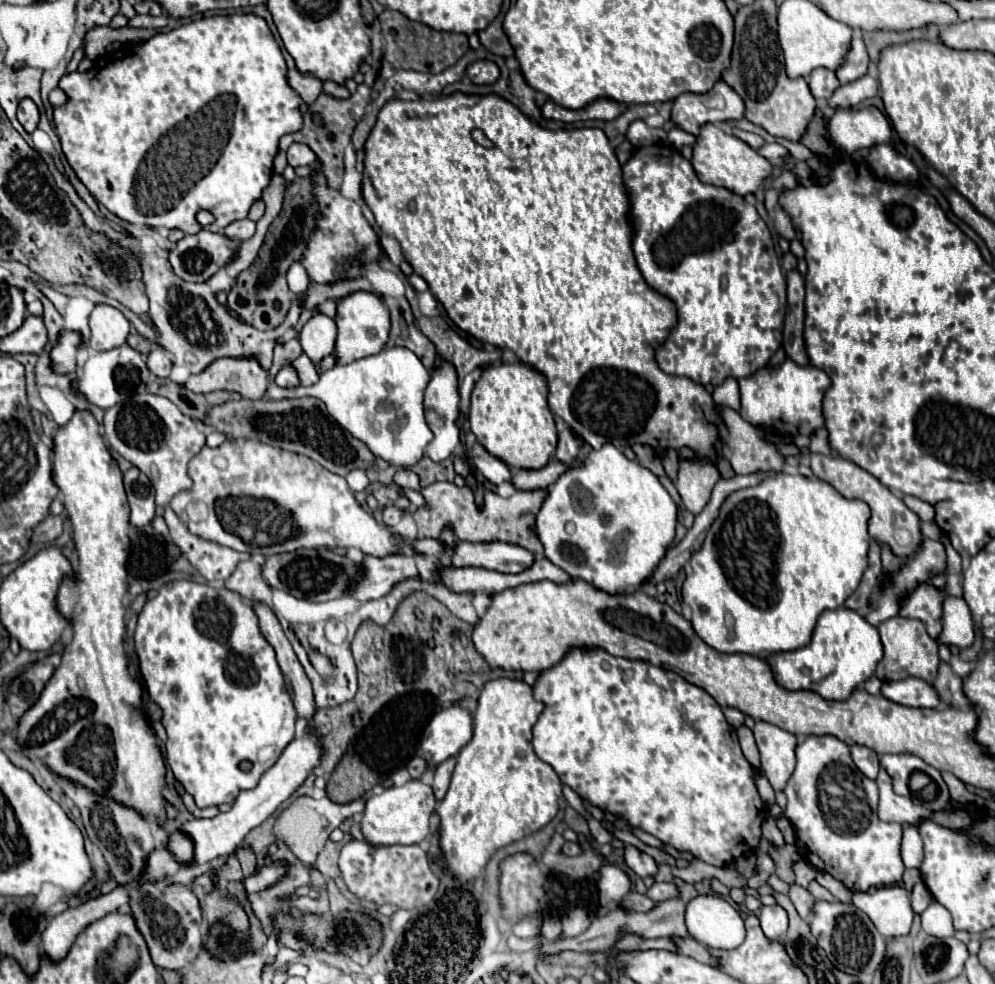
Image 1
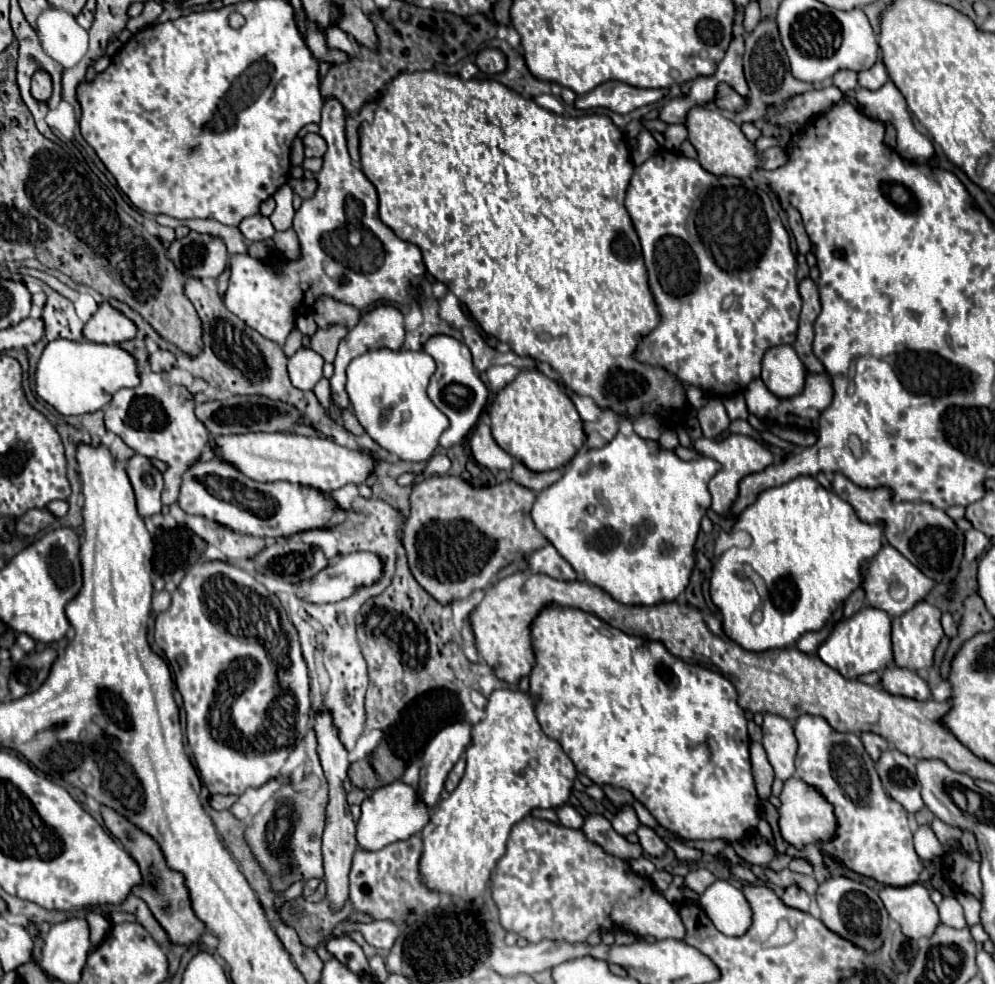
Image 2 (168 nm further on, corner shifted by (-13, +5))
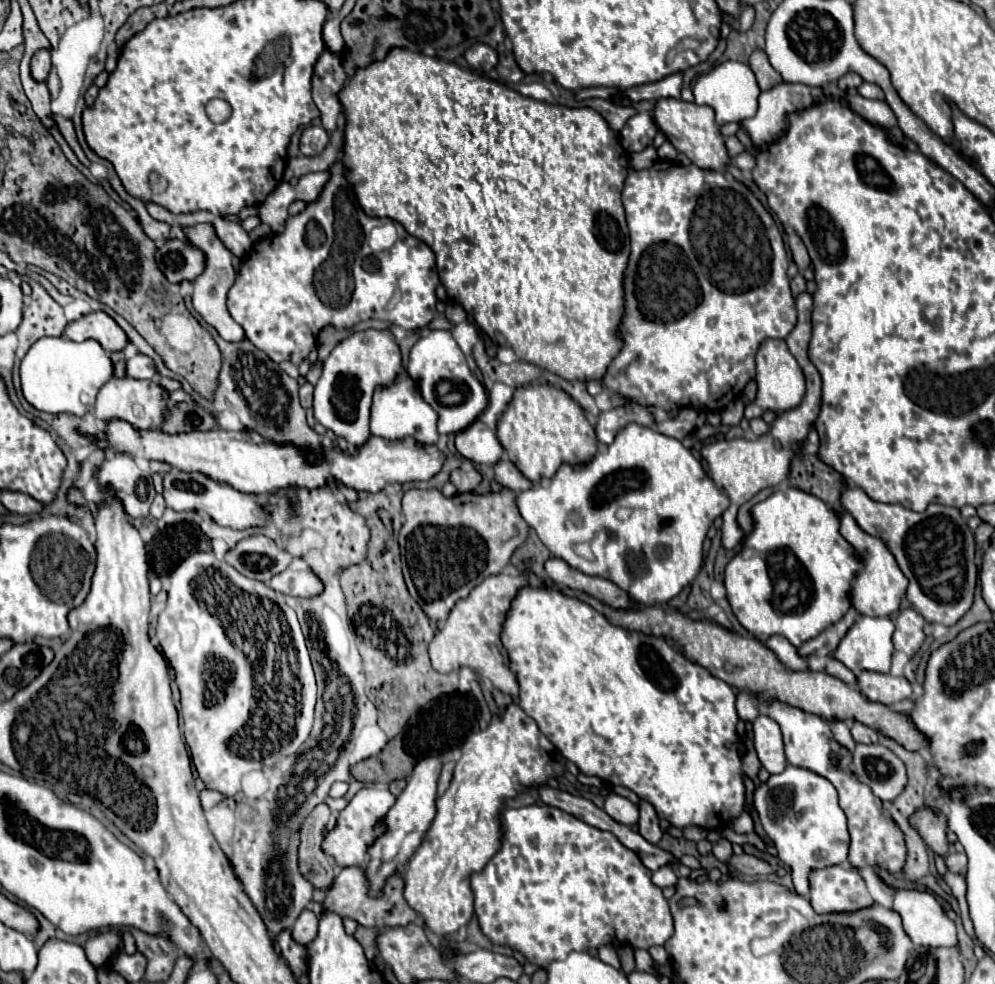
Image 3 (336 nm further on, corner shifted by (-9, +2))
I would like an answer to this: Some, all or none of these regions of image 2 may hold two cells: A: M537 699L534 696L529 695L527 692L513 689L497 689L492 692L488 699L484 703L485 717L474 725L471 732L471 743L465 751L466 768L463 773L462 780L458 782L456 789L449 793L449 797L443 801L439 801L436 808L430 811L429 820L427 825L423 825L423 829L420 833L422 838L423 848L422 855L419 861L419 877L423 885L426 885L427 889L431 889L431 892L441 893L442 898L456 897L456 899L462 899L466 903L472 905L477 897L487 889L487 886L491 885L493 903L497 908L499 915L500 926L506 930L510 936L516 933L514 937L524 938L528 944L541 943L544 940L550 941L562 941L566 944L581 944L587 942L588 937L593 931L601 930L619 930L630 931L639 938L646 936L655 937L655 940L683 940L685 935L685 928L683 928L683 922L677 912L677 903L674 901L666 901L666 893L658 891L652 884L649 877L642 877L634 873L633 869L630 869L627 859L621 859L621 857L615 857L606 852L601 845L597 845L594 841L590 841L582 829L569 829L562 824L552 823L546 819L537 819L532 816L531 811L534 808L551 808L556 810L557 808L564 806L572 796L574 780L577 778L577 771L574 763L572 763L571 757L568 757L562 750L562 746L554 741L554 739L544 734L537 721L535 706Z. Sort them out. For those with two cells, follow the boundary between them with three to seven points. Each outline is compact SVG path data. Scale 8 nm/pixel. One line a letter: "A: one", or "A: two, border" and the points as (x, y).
A: two, border (531, 814), (524, 816), (510, 830), (505, 852), (491, 871), (488, 881), (490, 884)

